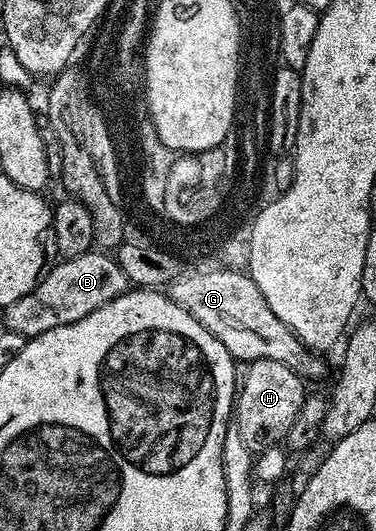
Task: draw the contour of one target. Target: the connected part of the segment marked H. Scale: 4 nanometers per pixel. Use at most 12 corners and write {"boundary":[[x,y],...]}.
{"boundary":[[275,359],[249,361],[234,402],[248,449],[283,442],[306,385]]}

